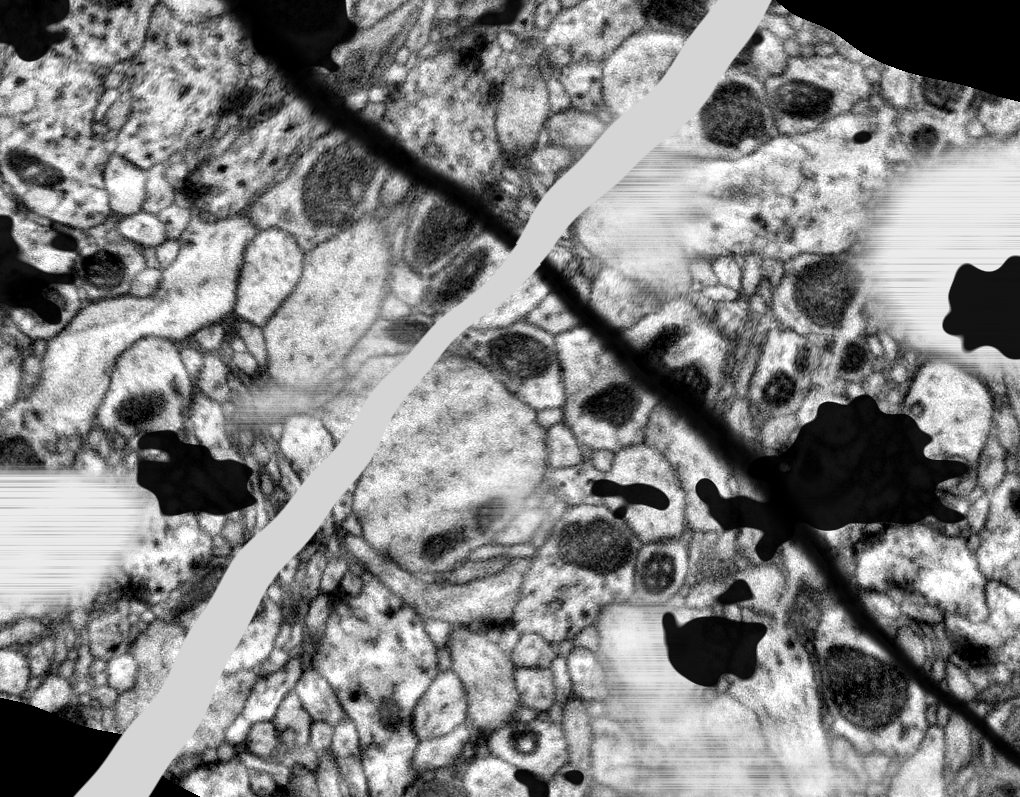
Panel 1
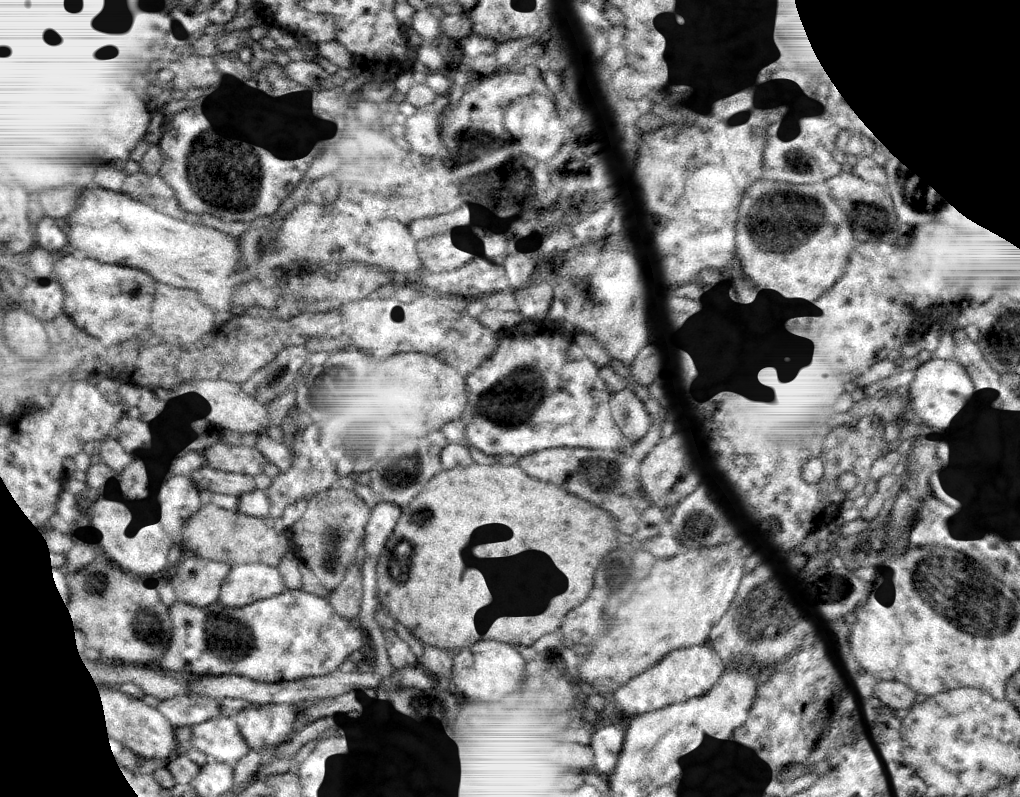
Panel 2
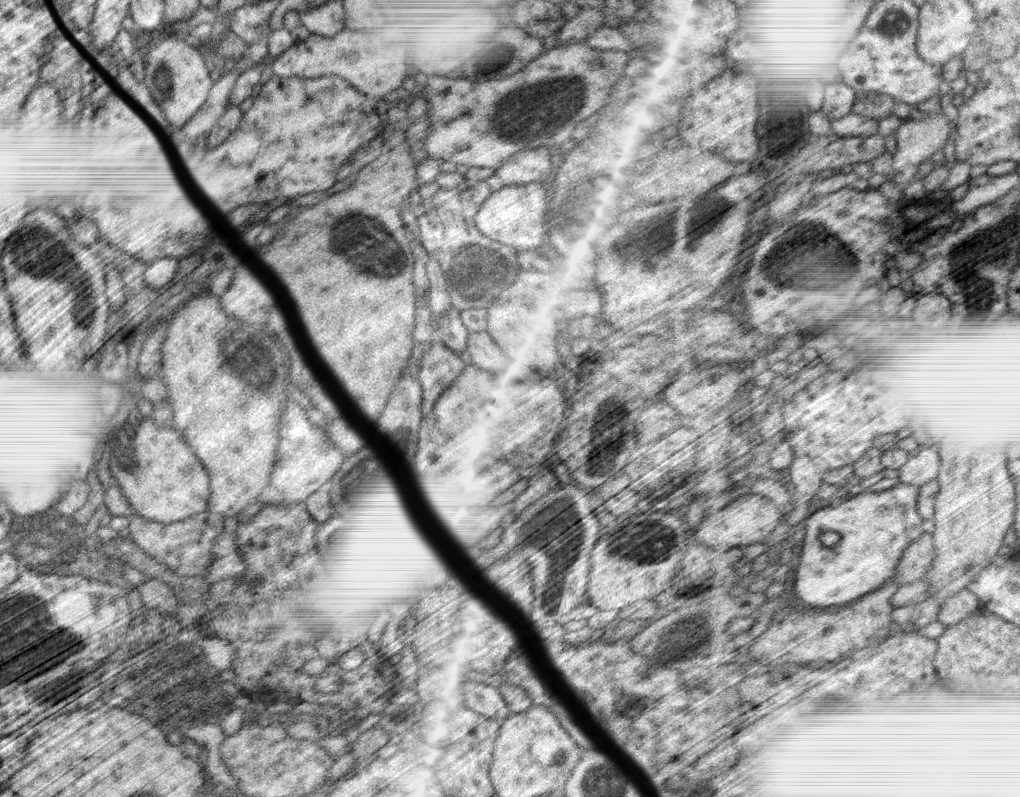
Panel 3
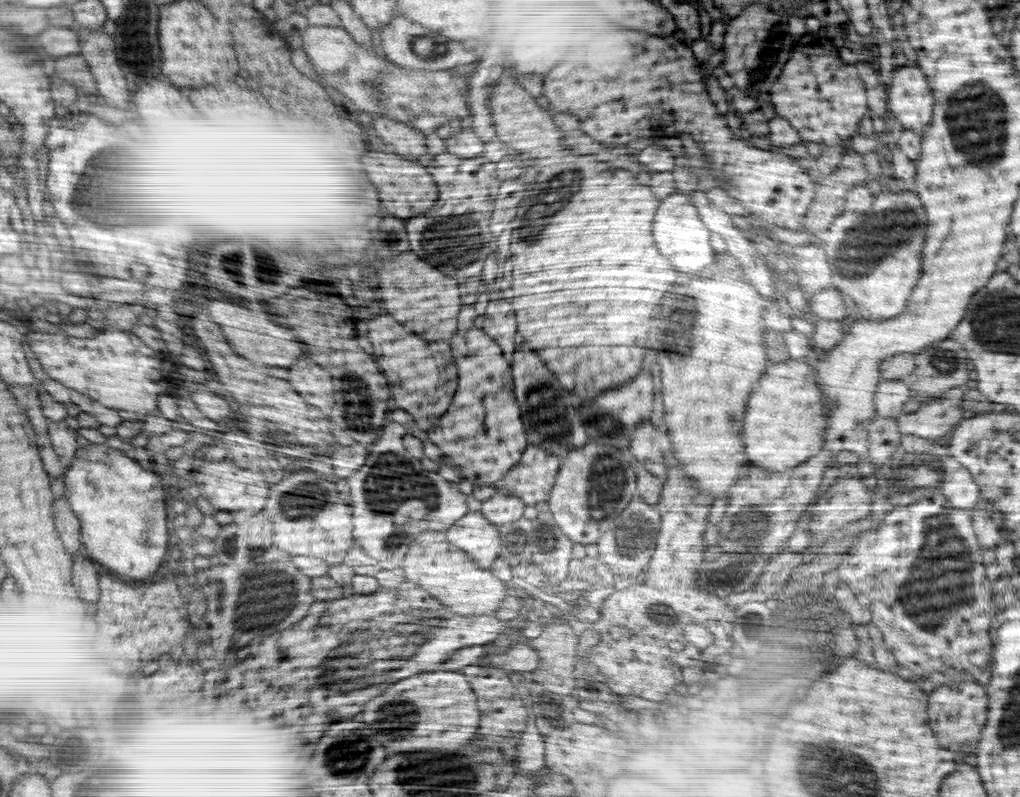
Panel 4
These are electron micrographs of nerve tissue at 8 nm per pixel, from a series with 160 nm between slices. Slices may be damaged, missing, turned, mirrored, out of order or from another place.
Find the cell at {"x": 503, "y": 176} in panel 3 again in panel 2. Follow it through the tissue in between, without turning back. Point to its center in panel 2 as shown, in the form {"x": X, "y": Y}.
{"x": 248, "y": 461}

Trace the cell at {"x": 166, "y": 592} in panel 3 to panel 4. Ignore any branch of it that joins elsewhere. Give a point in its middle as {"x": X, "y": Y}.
{"x": 779, "y": 573}

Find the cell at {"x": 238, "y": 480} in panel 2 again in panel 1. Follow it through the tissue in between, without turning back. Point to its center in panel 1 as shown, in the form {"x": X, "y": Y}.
{"x": 575, "y": 722}

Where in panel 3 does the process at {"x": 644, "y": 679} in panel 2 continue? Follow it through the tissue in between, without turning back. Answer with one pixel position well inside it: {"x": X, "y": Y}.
{"x": 163, "y": 484}

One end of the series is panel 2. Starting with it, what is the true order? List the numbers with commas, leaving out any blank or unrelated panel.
2, 1, 4, 3

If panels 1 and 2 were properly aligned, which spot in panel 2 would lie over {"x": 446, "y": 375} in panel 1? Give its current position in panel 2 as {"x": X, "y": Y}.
{"x": 578, "y": 544}

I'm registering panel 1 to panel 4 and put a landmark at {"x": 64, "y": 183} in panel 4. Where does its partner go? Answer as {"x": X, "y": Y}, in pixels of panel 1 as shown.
{"x": 913, "y": 715}

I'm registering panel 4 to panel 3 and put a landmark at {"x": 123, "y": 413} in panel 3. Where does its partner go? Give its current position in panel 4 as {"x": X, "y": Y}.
{"x": 829, "y": 354}

